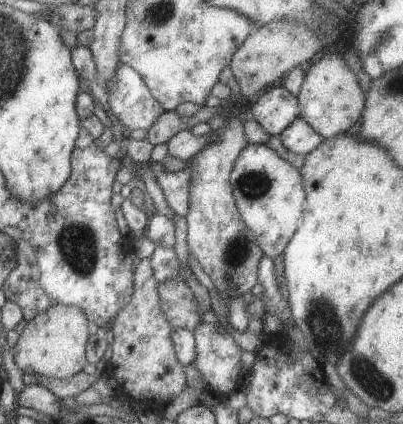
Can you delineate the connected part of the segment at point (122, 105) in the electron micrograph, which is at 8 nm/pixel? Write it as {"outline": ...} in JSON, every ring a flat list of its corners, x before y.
{"outline":[[125,63,118,66,107,93,111,111,127,132,129,128,145,128,147,116,157,118,166,111,159,106,141,75]]}

